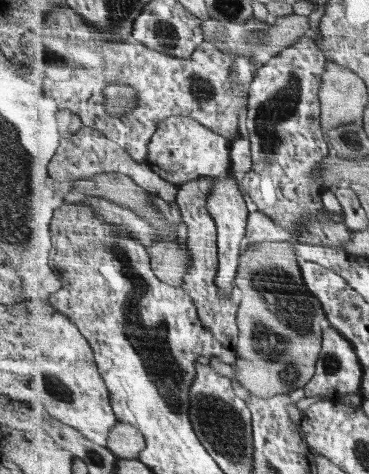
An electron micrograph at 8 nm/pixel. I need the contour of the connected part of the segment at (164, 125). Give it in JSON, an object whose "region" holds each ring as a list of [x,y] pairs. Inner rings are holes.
{"region":[[[173,115],[161,121],[152,136],[147,163],[155,174],[179,188],[201,177],[227,178],[232,172],[232,141],[196,118]]]}

